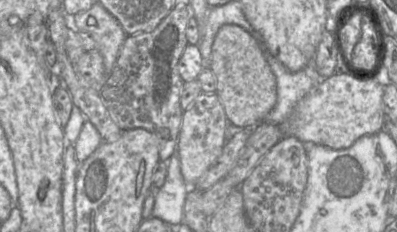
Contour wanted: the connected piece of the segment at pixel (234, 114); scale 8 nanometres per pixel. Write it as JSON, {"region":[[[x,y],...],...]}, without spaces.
{"region":[[[225,24],[218,30],[211,48],[210,68],[217,80],[217,95],[225,109],[229,123],[236,128],[253,129],[263,122],[277,102],[276,77],[263,56],[256,39],[235,24]]]}

